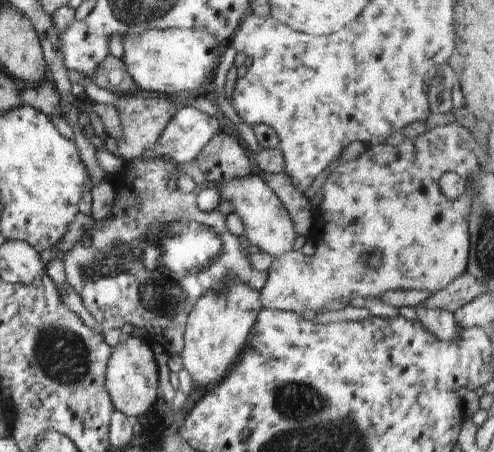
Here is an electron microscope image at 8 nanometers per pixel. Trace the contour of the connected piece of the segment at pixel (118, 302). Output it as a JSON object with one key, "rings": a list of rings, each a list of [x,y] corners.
{"rings":[[[142,91],[118,95],[113,105],[119,113],[122,137],[117,139],[115,155],[125,163],[124,172],[129,187],[118,187],[110,213],[104,219],[95,220],[93,230],[84,233],[83,238],[64,254],[62,260],[65,281],[80,295],[84,307],[102,325],[104,332],[112,328],[121,329],[130,323],[134,327],[146,329],[149,340],[160,343],[170,356],[180,354],[183,350],[187,317],[204,293],[220,291],[232,282],[244,282],[260,290],[268,279],[268,272],[259,272],[250,265],[250,259],[244,255],[238,237],[226,228],[226,216],[218,208],[202,212],[196,203],[196,193],[185,194],[179,190],[179,176],[186,174],[182,164],[153,159],[148,155],[168,122],[183,107],[181,103],[184,98]]]}

